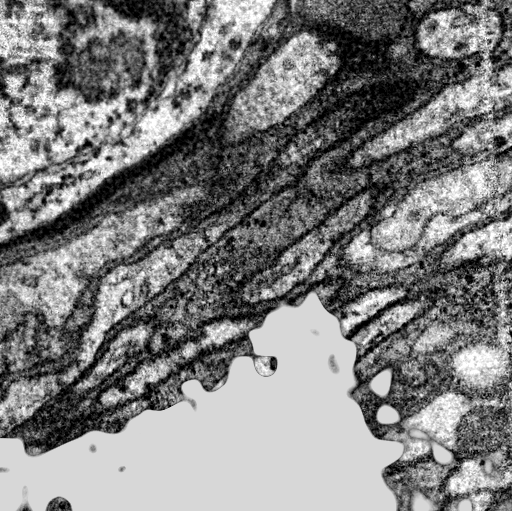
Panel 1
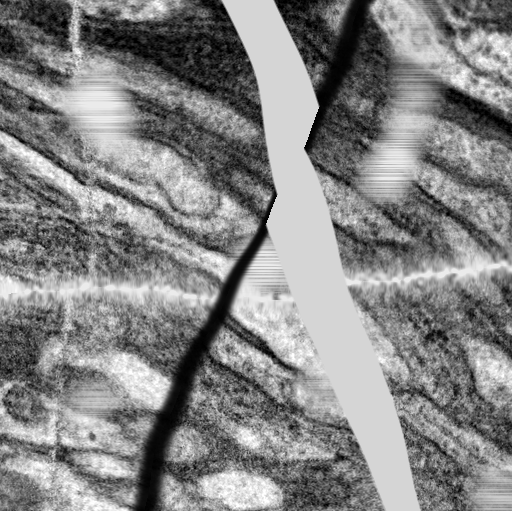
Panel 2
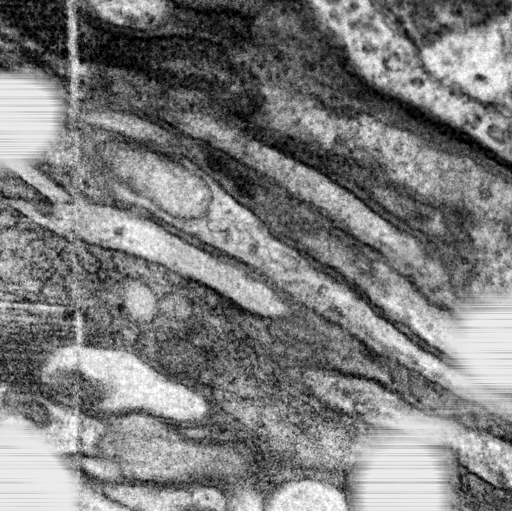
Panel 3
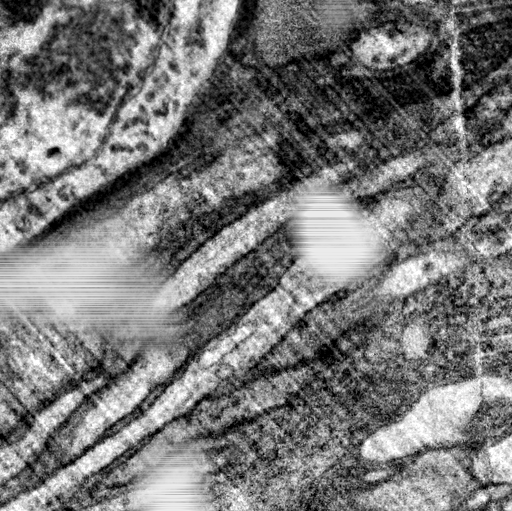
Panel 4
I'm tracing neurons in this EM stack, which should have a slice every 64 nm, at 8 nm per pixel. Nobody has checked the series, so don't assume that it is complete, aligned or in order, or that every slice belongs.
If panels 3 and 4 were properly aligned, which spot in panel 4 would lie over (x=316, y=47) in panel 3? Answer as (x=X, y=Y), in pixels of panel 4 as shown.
(x=213, y=104)

